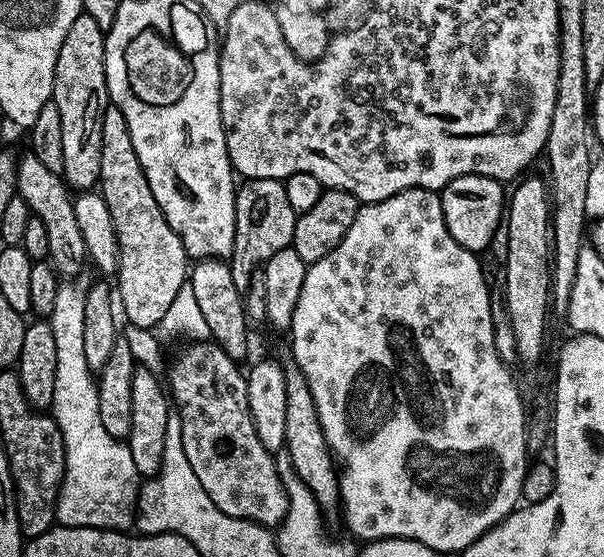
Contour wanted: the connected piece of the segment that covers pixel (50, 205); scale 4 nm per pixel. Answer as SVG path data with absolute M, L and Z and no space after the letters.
M32 155L18 157L18 191L17 196L26 201L31 214L38 217L44 228L48 231L49 260L52 262L59 278L74 279L82 269L82 264L87 264L86 244L84 235L80 235L80 223L76 223L74 210L74 197L65 181L59 174L48 171L40 159Z

